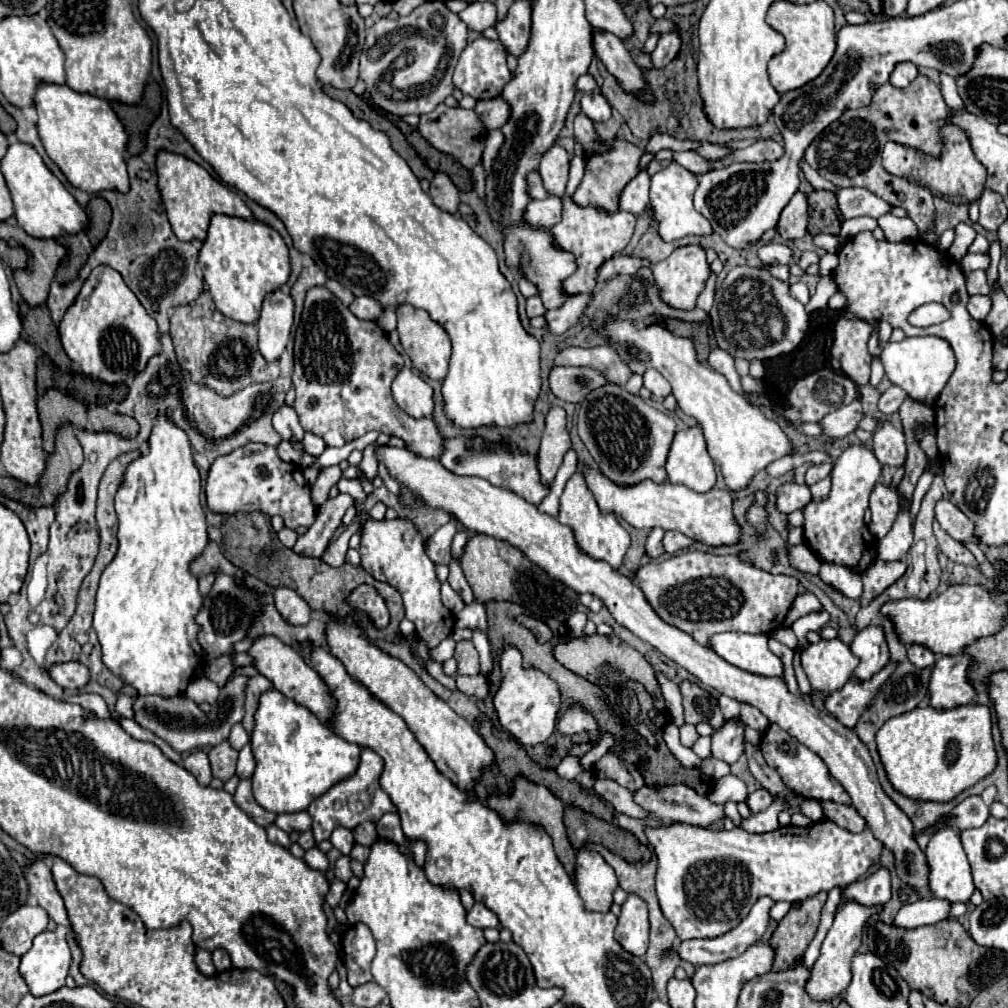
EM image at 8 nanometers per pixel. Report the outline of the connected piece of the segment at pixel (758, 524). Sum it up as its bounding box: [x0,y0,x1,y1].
[747,492,767,534]

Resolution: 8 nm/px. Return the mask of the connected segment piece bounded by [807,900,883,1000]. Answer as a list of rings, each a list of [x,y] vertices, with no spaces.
[[[847,900],[835,914],[835,920],[833,920],[833,926],[829,928],[825,940],[823,940],[823,946],[821,946],[821,954],[813,966],[813,972],[811,972],[811,978],[809,978],[809,984],[807,984],[807,994],[813,998],[813,1000],[831,1000],[835,996],[839,996],[841,992],[845,992],[845,988],[849,986],[851,982],[851,958],[855,956],[855,952],[859,950],[861,946],[861,936],[863,936],[863,926],[865,922],[883,912],[883,906],[881,904],[875,904],[875,906],[863,906],[863,904],[857,904],[853,900]]]

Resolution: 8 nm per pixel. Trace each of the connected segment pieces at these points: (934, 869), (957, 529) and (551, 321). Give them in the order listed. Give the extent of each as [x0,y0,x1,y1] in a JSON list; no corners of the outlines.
[[925,828,975,902],[935,500,977,542],[545,294,591,334]]

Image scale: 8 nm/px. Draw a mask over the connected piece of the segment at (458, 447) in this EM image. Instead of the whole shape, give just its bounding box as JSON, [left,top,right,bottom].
[441,436,549,504]

